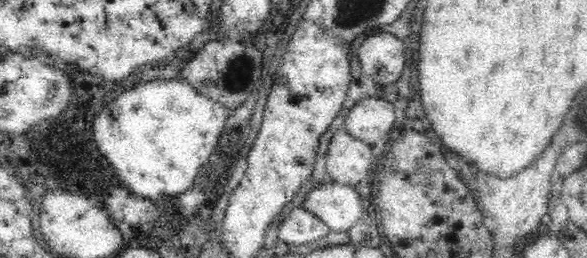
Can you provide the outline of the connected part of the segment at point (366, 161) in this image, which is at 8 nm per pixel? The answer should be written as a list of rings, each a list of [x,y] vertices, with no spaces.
[[[343,127],[332,133],[326,153],[326,173],[335,182],[355,186],[367,177],[373,159],[372,145],[355,138]]]

